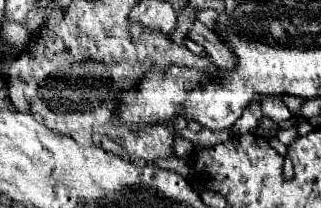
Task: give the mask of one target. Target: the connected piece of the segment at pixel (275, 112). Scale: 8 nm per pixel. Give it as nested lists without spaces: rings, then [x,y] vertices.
[[[267,97],[265,101],[261,101],[261,113],[263,113],[263,117],[271,119],[273,123],[281,123],[281,121],[293,117],[293,113],[285,107],[285,103],[279,97]]]

